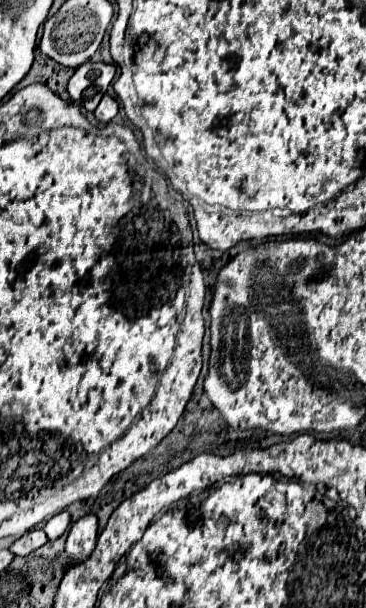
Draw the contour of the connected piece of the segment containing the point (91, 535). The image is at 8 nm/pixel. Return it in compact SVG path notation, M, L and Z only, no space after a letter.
M86 515L80 521L76 521L68 533L66 539L66 553L74 563L80 563L88 559L88 555L94 551L98 539L98 517Z

